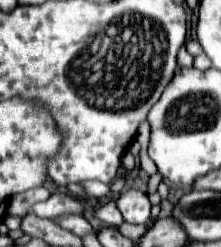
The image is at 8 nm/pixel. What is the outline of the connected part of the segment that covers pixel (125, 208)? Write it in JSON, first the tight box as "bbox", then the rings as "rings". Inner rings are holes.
{"bbox":[116,189,150,223],"rings":[[[128,189],[124,191],[118,199],[116,205],[124,217],[126,223],[148,223],[150,221],[150,201],[148,195],[138,191],[138,189]]]}

